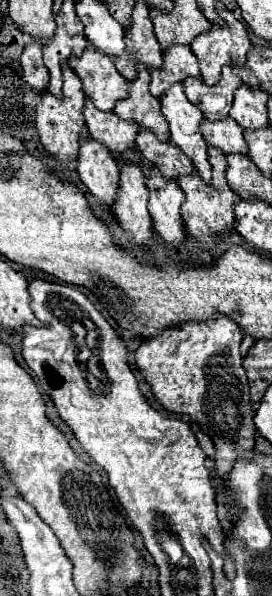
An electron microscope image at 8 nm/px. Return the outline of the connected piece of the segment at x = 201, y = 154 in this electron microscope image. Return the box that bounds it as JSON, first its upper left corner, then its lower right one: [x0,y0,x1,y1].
[161,83,211,183]

